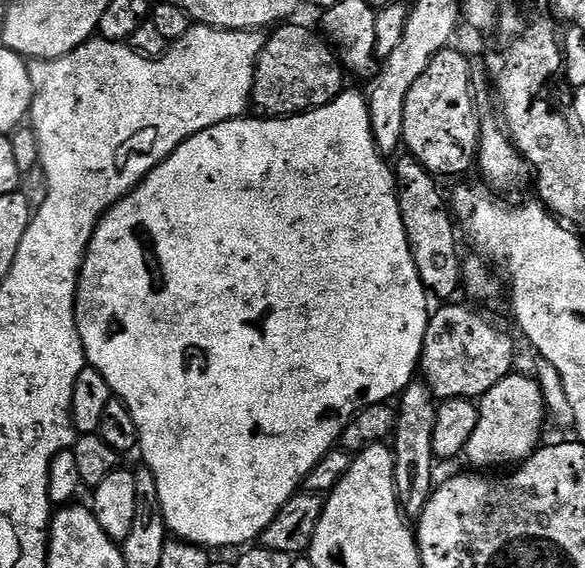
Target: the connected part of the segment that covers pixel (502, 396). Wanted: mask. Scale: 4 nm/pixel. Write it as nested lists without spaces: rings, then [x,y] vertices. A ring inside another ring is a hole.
[[[512,375],[498,381],[498,383],[496,383],[496,385],[481,398],[478,402],[479,422],[477,423],[477,427],[473,431],[473,435],[469,439],[469,443],[467,444],[467,448],[465,450],[465,461],[468,461],[468,463],[471,464],[468,466],[474,467],[479,471],[494,470],[491,469],[494,465],[507,465],[506,467],[514,467],[526,461],[536,449],[540,448],[541,440],[539,441],[539,436],[543,433],[543,389],[544,386],[540,384],[540,382],[536,381],[534,376],[527,375],[527,377],[518,377],[518,375]]]

